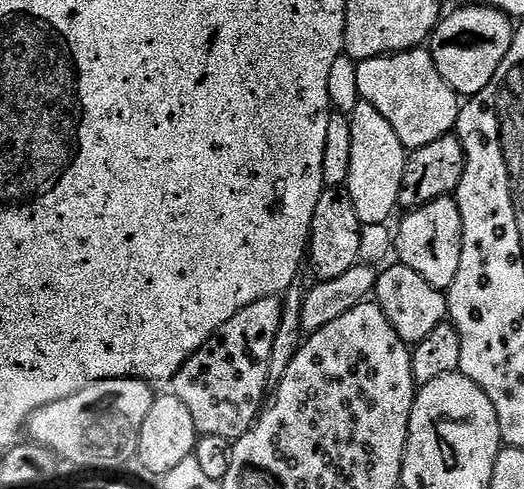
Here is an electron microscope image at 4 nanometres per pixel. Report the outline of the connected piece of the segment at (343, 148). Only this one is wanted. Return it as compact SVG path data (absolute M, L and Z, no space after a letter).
M340 112L330 113L327 120L327 145L323 148L323 180L326 188L315 204L315 216L309 229L307 247L308 265L313 265L314 279L326 282L343 276L352 266L361 262L359 242L361 221L355 216L355 204L351 204L348 189L333 190L333 186L344 187L351 172L351 124L349 115Z

